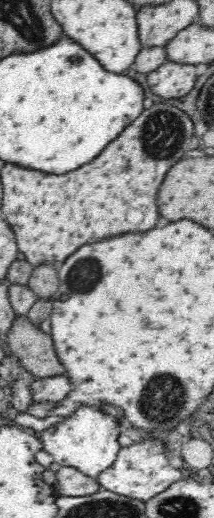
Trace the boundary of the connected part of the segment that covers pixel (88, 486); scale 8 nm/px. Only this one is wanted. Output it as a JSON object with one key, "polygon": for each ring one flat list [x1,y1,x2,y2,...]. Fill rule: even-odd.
{"polygon":[[60,467,55,476,56,480,52,486,57,495,89,496,101,490,96,479,83,474,75,467]]}

